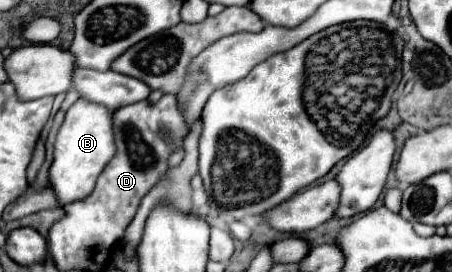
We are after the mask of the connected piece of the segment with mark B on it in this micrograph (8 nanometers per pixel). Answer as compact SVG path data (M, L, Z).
M83 97L77 99L71 105L71 109L65 113L65 121L59 127L59 133L55 139L55 159L49 171L51 185L61 205L89 195L97 183L97 177L101 175L109 159L113 159L113 155L115 155L115 141L113 141L111 111Z

